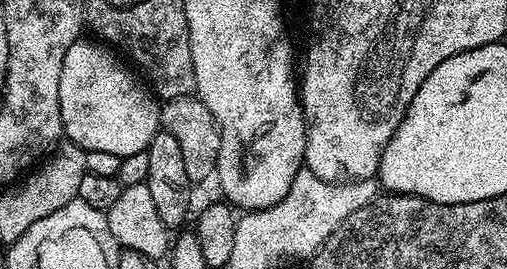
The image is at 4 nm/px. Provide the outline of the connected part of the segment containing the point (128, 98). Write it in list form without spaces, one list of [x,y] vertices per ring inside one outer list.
[[[76,40],[74,46],[66,50],[66,58],[62,58],[58,102],[62,110],[64,136],[87,151],[106,150],[106,154],[121,158],[147,149],[152,134],[161,131],[157,97],[127,63],[124,65],[115,56],[117,53],[111,47],[92,40]]]

